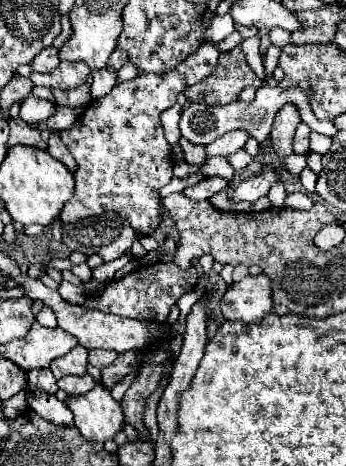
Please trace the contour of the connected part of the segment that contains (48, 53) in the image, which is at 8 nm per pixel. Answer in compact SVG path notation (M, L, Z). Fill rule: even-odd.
M53 46L43 48L43 50L35 56L35 60L31 62L31 68L33 68L35 72L51 72L51 70L55 70L57 66L59 66L59 50L53 48Z

